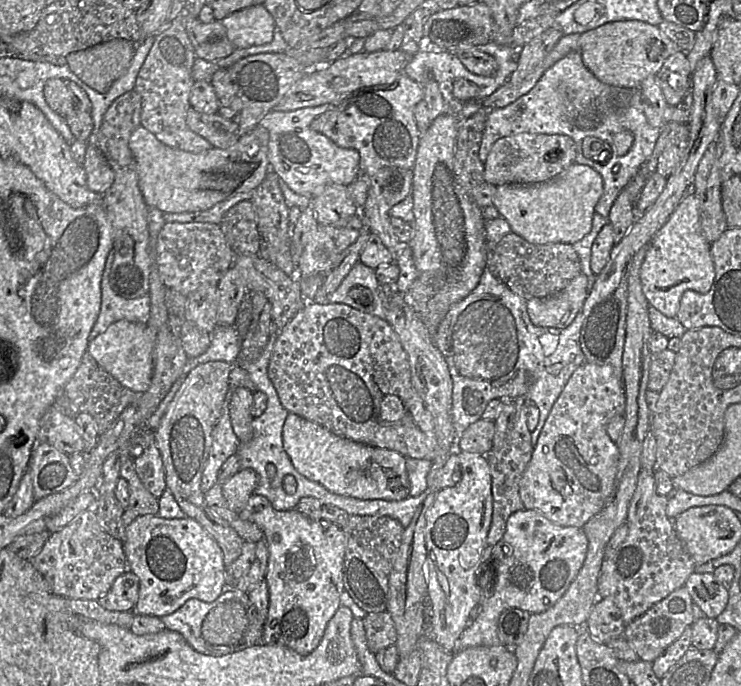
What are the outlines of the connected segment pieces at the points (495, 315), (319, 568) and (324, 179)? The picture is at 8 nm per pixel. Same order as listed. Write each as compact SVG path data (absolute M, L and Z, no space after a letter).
M486 268L476 288L468 296L453 304L449 311L447 312L447 314L445 315L445 317L443 318L443 320L437 326L434 333L434 341L436 346L438 347L438 349L443 354L443 356L445 357L449 364L454 383L451 416L455 431L458 436L461 436L470 425L482 419L483 412L485 411L485 408L487 407L490 401L494 399L500 400L500 398L510 398L513 400L521 395L527 394L528 397L531 397L529 400L532 401L540 411L539 423L531 435L532 443L535 445L540 435L541 429L543 428L543 425L554 403L556 402L562 390L564 389L571 375L578 367L587 362L579 341L581 329L578 331L576 337L568 337L567 340L562 339L561 341L559 341L556 349L549 355L546 355L544 351L544 346L540 343L540 338L546 334L559 333L562 329L535 326L530 320L527 311L527 304L528 300L511 291L502 281L497 279Z
M254 494L247 505L237 513L242 520L256 524L263 531L263 541L268 549L265 581L269 590L269 608L263 624L262 642L288 647L300 655L310 654L321 642L328 622L341 607L346 534L335 524L312 521L296 510L277 511L270 501L261 495Z
M323 104L294 111L273 110L259 123L270 134L270 169L296 194L314 197L333 184L350 185L359 178L359 152L336 145L323 133L311 129L312 121L335 106Z

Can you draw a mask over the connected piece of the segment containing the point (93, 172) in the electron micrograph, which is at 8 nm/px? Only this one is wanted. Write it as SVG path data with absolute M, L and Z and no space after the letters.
M95 143L87 147L82 166L86 173L88 188L103 195L112 185L115 173Z

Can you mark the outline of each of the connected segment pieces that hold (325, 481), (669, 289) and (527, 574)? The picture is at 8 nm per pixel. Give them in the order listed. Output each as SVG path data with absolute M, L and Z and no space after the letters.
M289 413L282 432L283 447L300 475L317 482L328 491L362 500L403 500L409 497L410 480L406 469L407 458L397 451L358 443L338 436L325 427Z
M690 191L647 246L640 277L643 293L651 307L667 317L675 318L685 291L703 294L711 289L715 280L715 267L710 245L700 226L700 201Z
M523 509L507 520L502 539L493 549L497 580L491 594L480 603L472 623L457 639L454 654L475 646L502 645L497 636L497 621L507 608L518 608L530 614L552 607L567 591L586 558L588 540L583 528L557 525L536 510Z

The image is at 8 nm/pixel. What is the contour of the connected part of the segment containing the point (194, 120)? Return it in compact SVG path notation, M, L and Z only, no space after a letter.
M191 107L187 112L187 125L193 132L205 138L212 147L220 149L235 145L245 134L238 123L223 118L218 112L205 114Z

